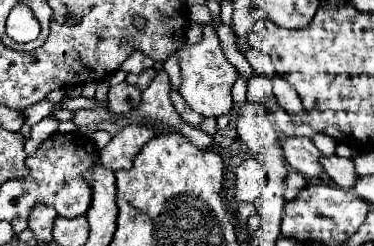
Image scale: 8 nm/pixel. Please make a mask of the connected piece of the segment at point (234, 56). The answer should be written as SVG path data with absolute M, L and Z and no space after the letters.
M221 20L218 25L218 35L225 35L219 36L221 40L221 46L223 48L223 52L235 66L236 70L247 80L251 80L251 76L253 76L254 70L251 68L251 64L245 59L245 57L238 51L235 43L235 34L233 33L232 29L224 24Z

